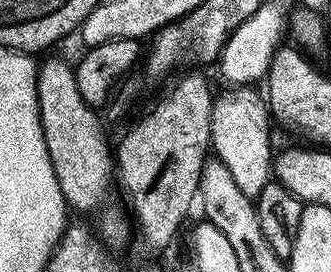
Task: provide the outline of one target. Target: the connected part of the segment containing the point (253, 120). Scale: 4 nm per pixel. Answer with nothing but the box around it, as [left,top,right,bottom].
[210,85,273,199]

